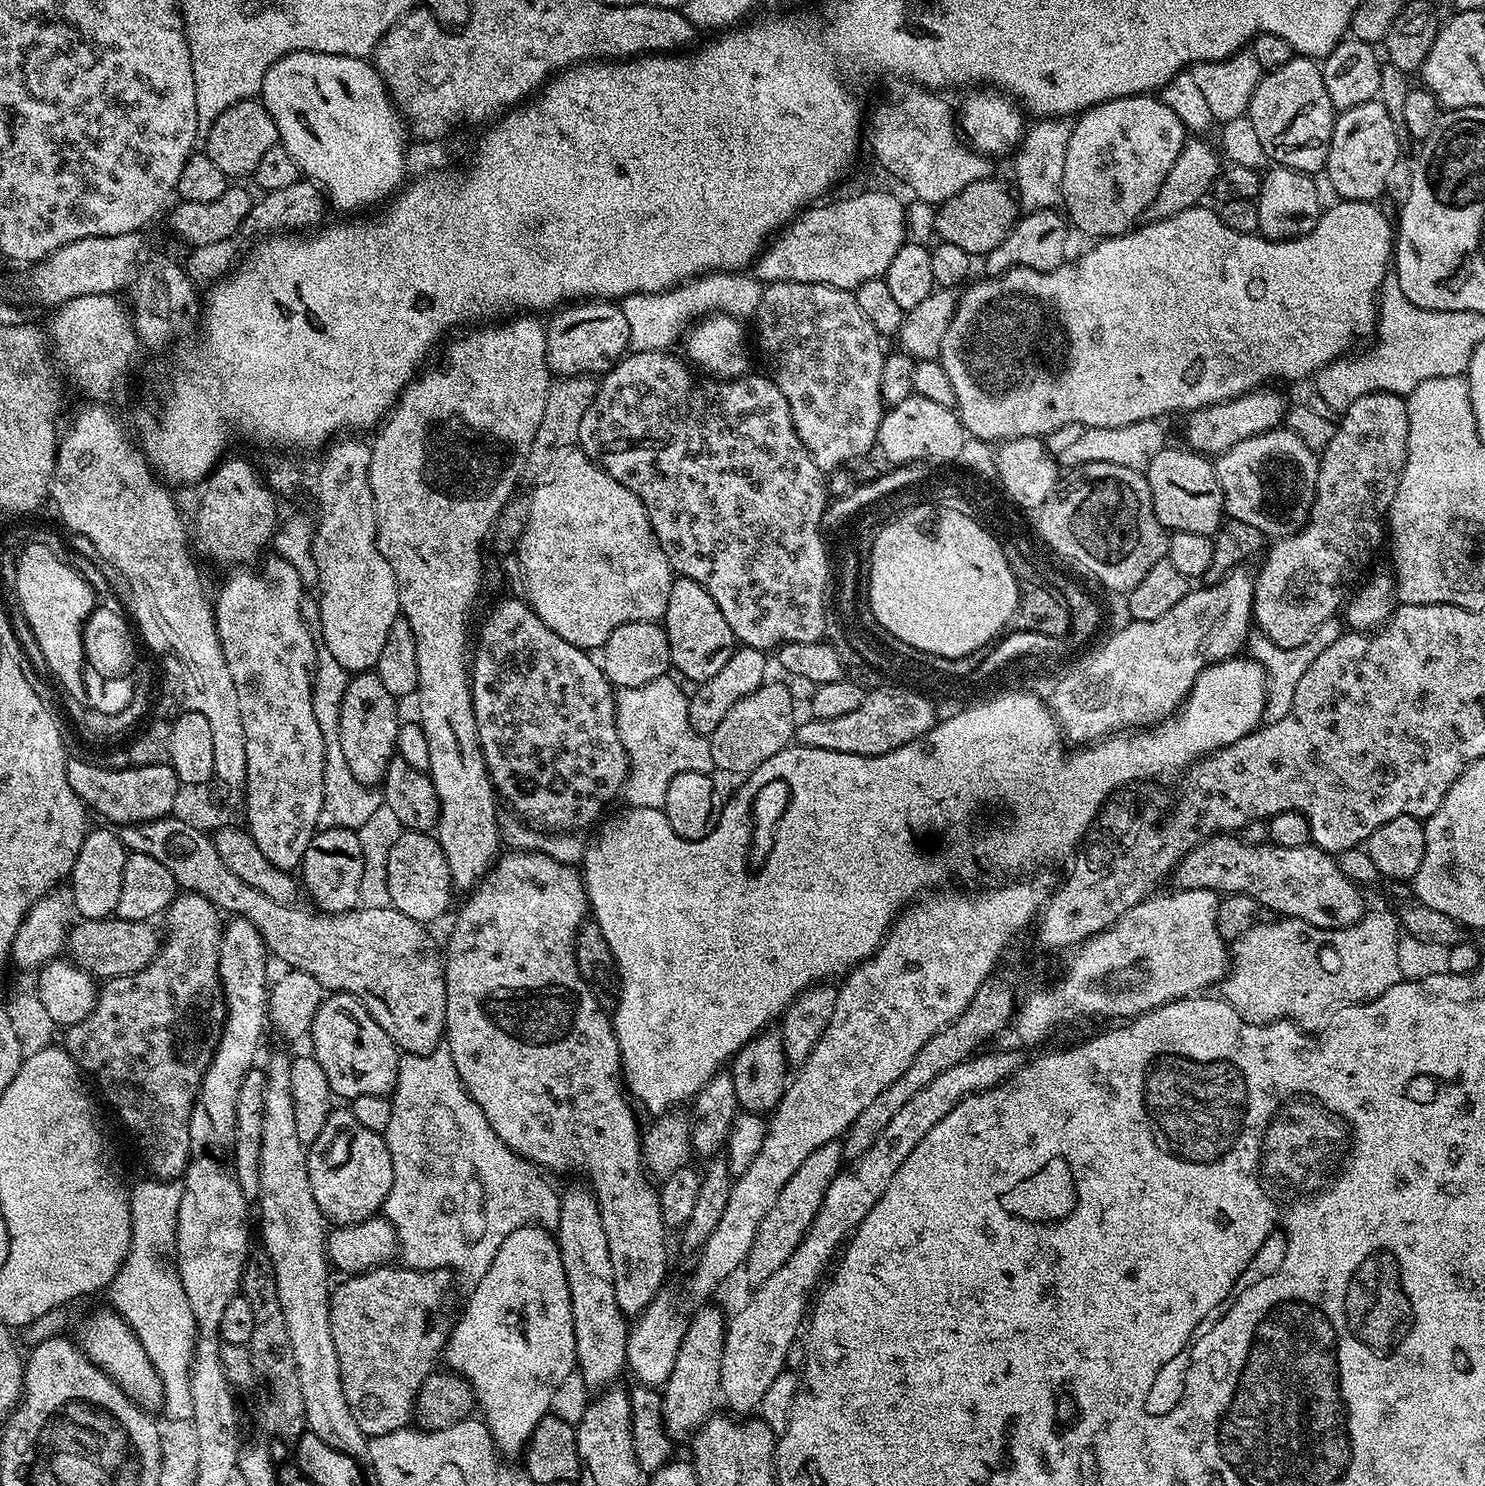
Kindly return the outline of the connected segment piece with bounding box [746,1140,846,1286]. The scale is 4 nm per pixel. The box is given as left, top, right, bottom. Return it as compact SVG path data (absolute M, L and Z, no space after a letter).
M840 1140L826 1142L826 1146L818 1146L818 1150L814 1150L814 1154L810 1154L810 1158L806 1158L798 1170L794 1170L790 1182L782 1186L778 1202L774 1202L774 1206L770 1206L770 1214L762 1218L750 1246L746 1271L753 1285L766 1282L766 1278L770 1278L770 1274L774 1274L774 1270L778 1270L778 1266L782 1266L786 1258L794 1254L794 1250L798 1250L804 1235L810 1230L810 1222L814 1222L814 1214L818 1214L818 1206L822 1206L822 1198L826 1198L830 1182L834 1182L836 1175L841 1172L845 1160L844 1146Z

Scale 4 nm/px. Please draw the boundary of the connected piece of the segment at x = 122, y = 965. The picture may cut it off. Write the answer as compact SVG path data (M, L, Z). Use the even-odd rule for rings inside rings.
M105 918L103 920L81 919L68 930L66 952L72 963L83 972L101 981L113 980L119 976L133 976L144 968L159 953L161 937L156 937L151 923L143 920L122 920Z

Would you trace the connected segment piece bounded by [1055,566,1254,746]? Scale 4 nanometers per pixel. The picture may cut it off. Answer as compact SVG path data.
M1237 566L1209 588L1190 590L1162 618L1129 619L1125 628L1118 629L1100 646L1104 652L1100 664L1104 664L1106 672L1106 680L1102 682L1104 692L1092 700L1090 712L1084 708L1078 720L1076 712L1066 722L1062 716L1055 716L1061 733L1072 739L1073 745L1087 746L1101 738L1125 730L1143 730L1175 716L1201 670L1233 659L1248 636L1248 624L1250 628L1253 623L1254 576L1246 569Z

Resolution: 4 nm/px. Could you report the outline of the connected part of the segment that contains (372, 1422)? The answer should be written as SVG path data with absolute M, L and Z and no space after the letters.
M392 1267L371 1268L368 1272L358 1272L341 1279L344 1281L331 1289L328 1301L330 1330L338 1350L346 1406L350 1406L354 1422L358 1422L358 1430L370 1438L388 1438L401 1428L409 1427L416 1410L418 1390L437 1367L450 1331L448 1296L444 1291L451 1286L453 1273L447 1268L420 1272L416 1268Z

